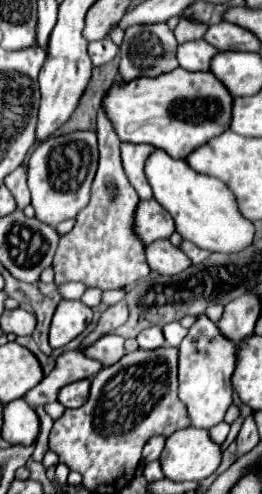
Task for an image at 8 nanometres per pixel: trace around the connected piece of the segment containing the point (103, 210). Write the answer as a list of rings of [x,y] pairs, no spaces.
[[[101,106],[97,112],[97,136],[99,136],[99,170],[91,186],[89,204],[77,214],[77,224],[71,232],[63,234],[59,240],[57,254],[53,258],[55,284],[83,282],[99,290],[125,288],[149,274],[145,262],[145,248],[133,234],[133,212],[137,208],[139,196],[129,184],[119,156],[119,136],[105,116]]]

